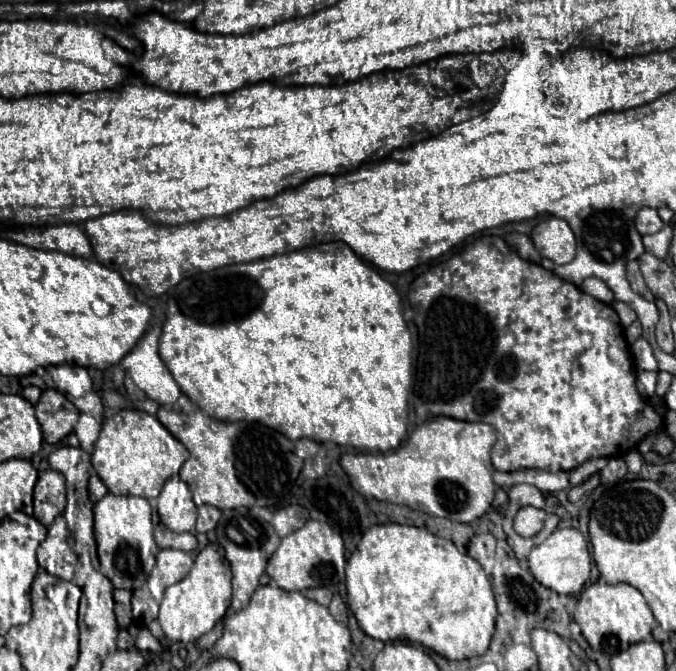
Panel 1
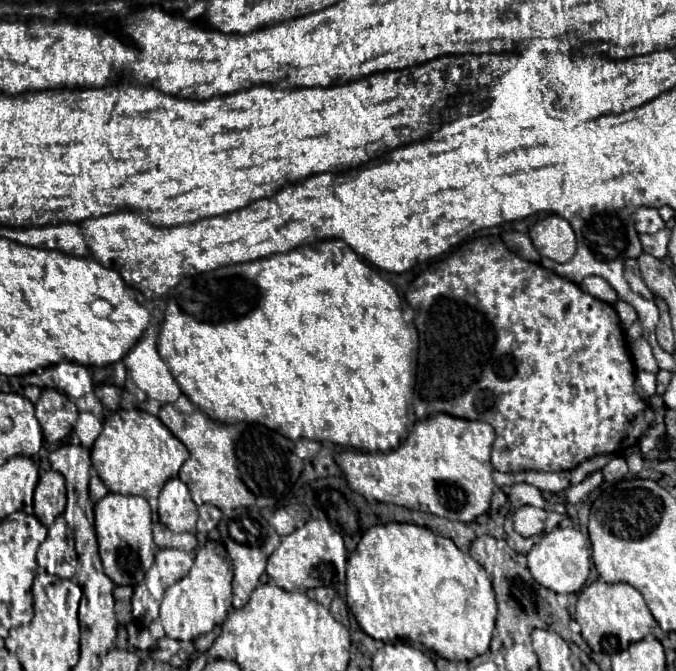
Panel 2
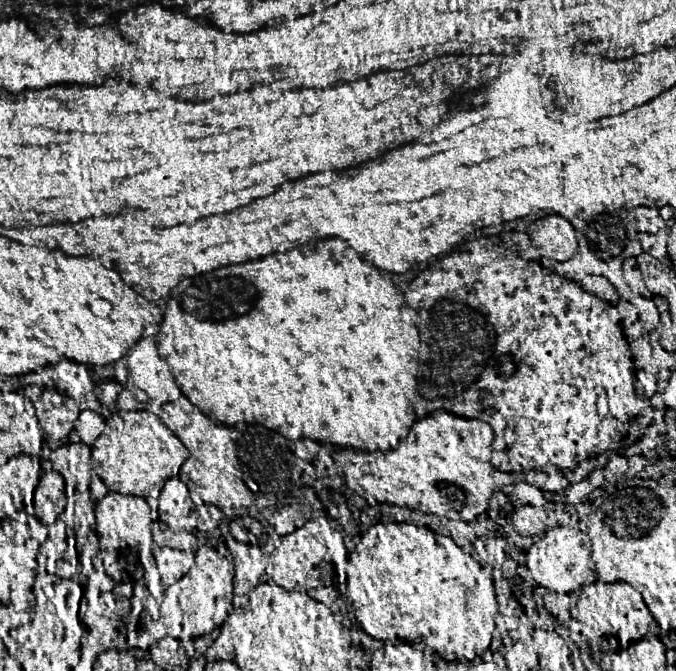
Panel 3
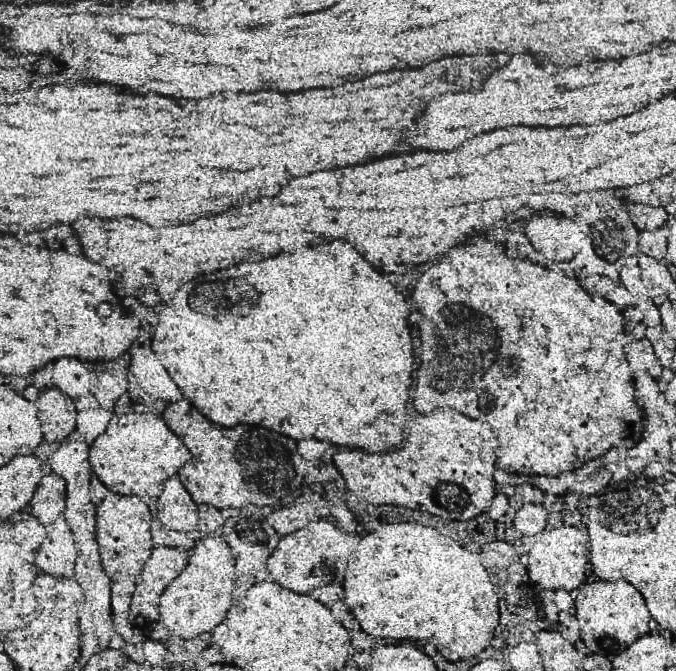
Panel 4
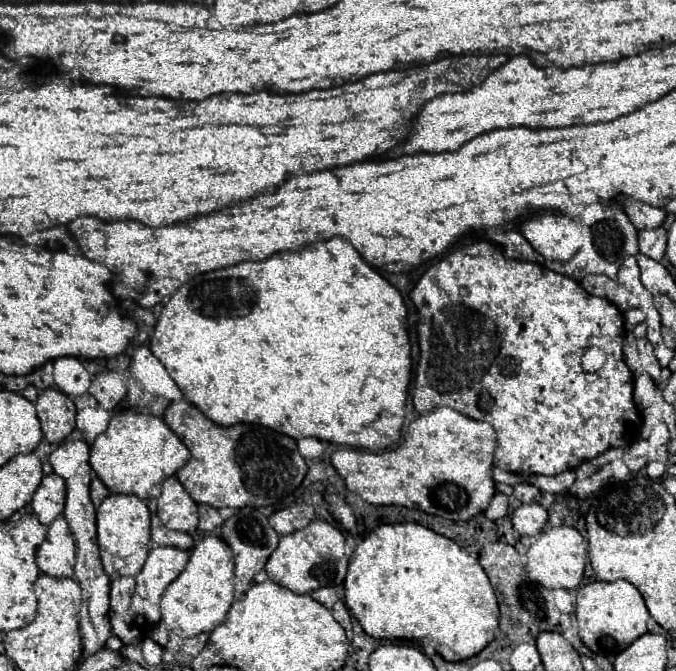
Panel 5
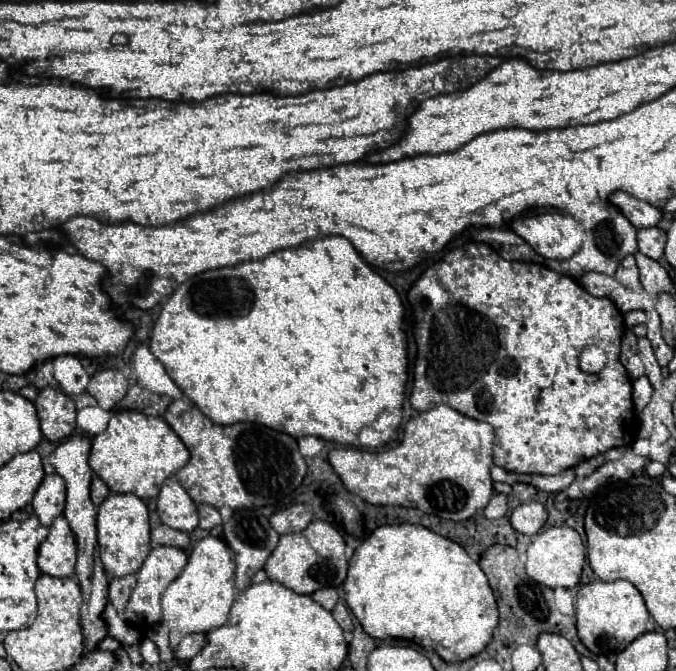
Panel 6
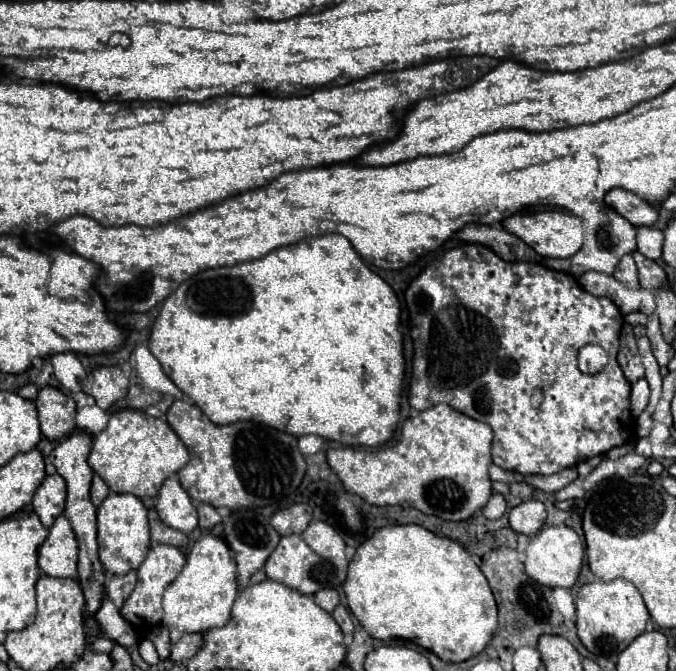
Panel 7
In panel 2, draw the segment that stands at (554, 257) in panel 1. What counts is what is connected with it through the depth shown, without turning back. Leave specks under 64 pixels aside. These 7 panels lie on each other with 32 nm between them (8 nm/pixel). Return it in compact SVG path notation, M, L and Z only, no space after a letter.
M546 216L530 228L530 238L534 248L554 262L568 262L576 252L578 238L570 224L560 216Z

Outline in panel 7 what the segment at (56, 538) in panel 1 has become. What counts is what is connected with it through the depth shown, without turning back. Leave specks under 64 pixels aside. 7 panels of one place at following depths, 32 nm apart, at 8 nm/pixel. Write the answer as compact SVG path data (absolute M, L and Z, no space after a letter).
M58 516L50 526L50 534L38 550L38 566L48 576L76 578L78 540L64 516Z

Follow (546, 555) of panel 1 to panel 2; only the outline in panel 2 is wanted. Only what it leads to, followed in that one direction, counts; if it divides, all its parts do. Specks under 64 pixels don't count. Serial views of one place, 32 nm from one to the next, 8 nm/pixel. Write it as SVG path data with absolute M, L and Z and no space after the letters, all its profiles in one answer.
M554 528L550 532L546 532L546 536L532 546L532 550L528 552L528 570L532 574L532 578L558 594L572 594L578 592L588 574L590 574L590 540L586 536L586 544L584 544L584 534L578 528Z

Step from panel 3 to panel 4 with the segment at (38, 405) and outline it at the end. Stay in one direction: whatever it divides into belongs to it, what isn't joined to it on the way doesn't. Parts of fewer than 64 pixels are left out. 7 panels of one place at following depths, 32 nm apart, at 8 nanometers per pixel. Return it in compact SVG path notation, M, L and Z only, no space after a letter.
M46 388L34 406L42 424L44 438L48 442L64 440L70 436L78 414L74 398L66 396L56 388Z

